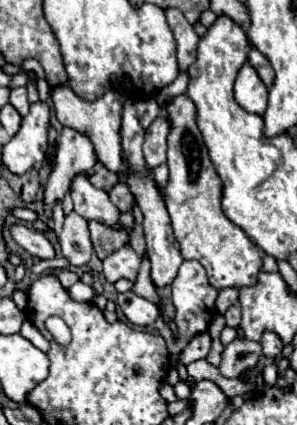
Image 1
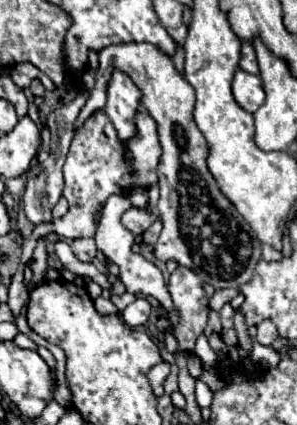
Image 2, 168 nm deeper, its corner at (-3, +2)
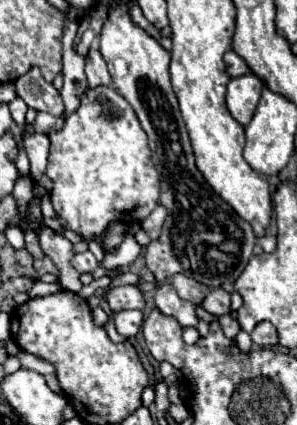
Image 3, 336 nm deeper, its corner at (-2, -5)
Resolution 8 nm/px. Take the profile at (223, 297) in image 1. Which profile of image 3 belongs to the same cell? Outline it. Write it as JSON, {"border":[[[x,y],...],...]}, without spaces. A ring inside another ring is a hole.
{"border":[[[224,288],[210,290],[210,294],[202,302],[202,308],[208,310],[210,314],[214,314],[214,316],[228,314],[230,312],[230,294]]]}

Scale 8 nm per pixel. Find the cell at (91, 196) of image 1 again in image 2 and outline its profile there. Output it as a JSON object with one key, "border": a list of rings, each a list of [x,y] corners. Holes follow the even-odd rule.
{"border":[[[131,207],[125,215],[123,215],[123,225],[133,233],[133,235],[141,235],[151,223],[153,223],[153,217],[159,217],[155,211],[153,213],[145,213],[143,209],[137,209],[137,207]]]}

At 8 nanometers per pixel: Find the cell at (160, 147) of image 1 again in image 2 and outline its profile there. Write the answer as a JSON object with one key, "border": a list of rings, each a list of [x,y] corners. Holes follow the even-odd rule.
{"border":[[[103,109],[95,111],[81,127],[75,129],[75,135],[63,165],[63,177],[65,177],[63,197],[67,199],[69,209],[59,221],[35,225],[31,239],[23,245],[21,265],[25,265],[27,259],[33,255],[35,243],[41,237],[47,237],[49,233],[57,233],[69,239],[93,237],[97,227],[97,213],[101,211],[107,197],[121,195],[121,193],[129,195],[129,189],[133,189],[133,181],[141,181],[141,185],[145,185],[147,189],[157,183],[155,167],[159,163],[159,155],[161,155],[161,145],[157,139],[157,125],[145,111],[137,111],[135,135],[127,141],[127,145],[117,137],[117,131],[109,121],[109,117],[105,115],[105,111]]]}

